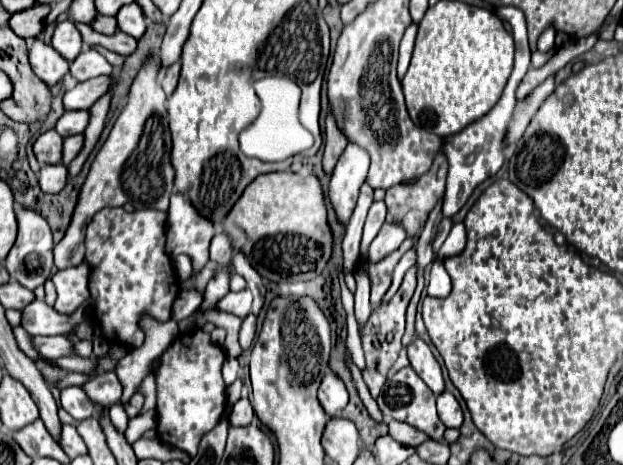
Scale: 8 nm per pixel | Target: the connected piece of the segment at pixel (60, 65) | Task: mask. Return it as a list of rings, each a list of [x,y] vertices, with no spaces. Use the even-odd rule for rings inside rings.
[[[35,40],[33,48],[29,50],[29,62],[37,78],[41,78],[47,86],[57,84],[69,70],[69,62],[41,40]]]

